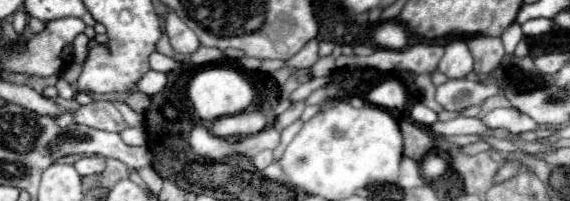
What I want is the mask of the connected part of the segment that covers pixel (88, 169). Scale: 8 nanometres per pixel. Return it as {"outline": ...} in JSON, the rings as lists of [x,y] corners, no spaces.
{"outline":[[[79,157],[79,161],[73,163],[79,175],[97,175],[105,169],[105,161],[101,157]]]}

